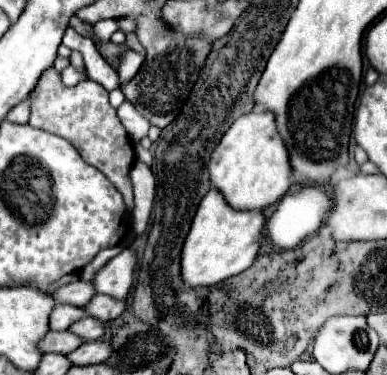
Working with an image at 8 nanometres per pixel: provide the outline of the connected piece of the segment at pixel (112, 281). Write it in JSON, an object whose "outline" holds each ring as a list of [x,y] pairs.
{"outline":[[[125,248],[119,256],[109,260],[99,274],[95,276],[93,284],[99,294],[109,294],[113,298],[127,298],[133,286],[133,270],[137,266],[137,254],[131,248]]]}

